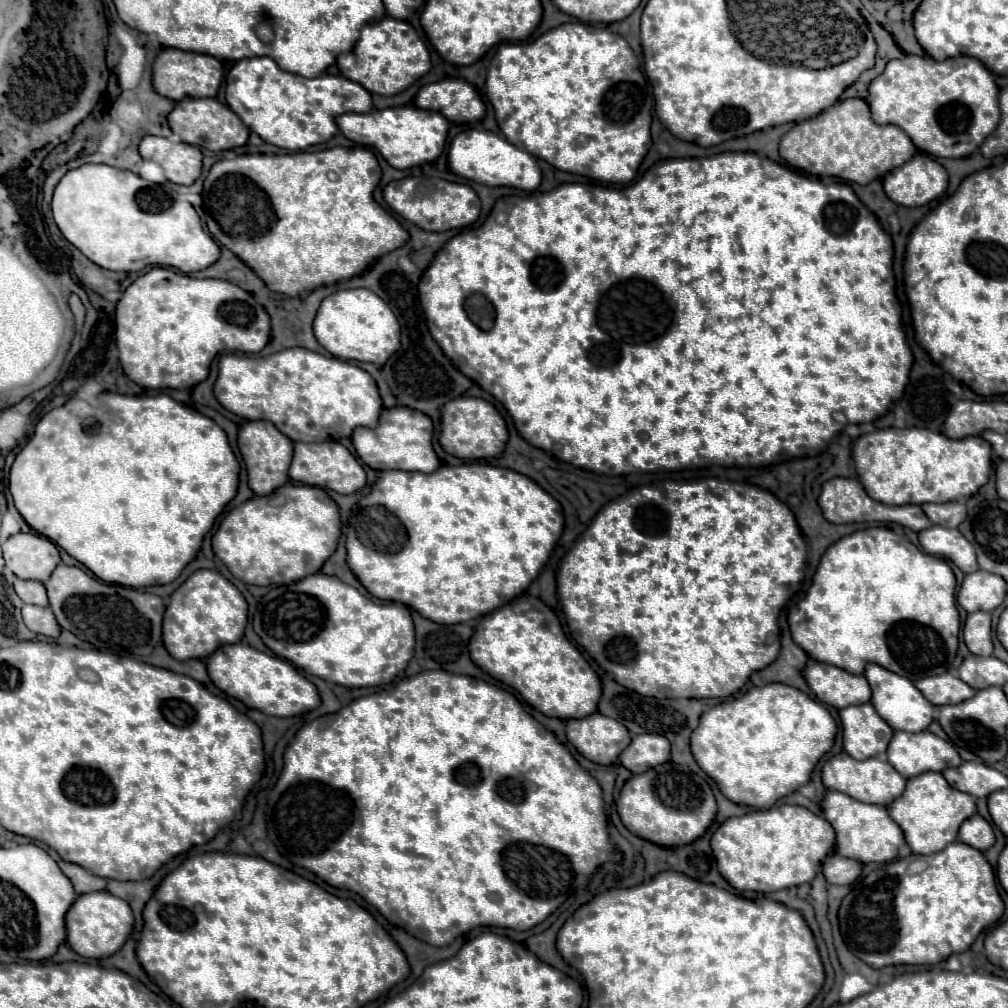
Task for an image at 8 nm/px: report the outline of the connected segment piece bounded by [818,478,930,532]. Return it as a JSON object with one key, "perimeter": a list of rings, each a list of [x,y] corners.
{"perimeter":[[[832,478],[822,486],[822,494],[818,498],[818,504],[822,508],[822,514],[826,520],[834,524],[846,524],[846,522],[898,522],[914,532],[920,532],[922,528],[930,526],[930,520],[924,516],[920,506],[906,504],[906,506],[884,506],[882,502],[872,500],[866,496],[866,490],[862,484],[854,478]]]}

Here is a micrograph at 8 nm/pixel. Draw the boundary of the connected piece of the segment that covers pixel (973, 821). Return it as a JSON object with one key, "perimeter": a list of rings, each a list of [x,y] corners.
{"perimeter":[[[974,814],[960,826],[958,840],[984,852],[994,844],[994,832],[992,826],[980,814]]]}

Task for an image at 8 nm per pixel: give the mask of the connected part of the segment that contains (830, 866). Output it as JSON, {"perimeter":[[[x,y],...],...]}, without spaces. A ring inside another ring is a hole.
{"perimeter":[[[836,852],[828,854],[822,862],[822,874],[826,876],[828,884],[852,884],[862,872],[862,864],[844,856],[838,856]]]}

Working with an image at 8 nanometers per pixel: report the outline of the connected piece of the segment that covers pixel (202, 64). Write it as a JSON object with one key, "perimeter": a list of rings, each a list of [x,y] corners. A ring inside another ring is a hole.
{"perimeter":[[[164,48],[152,66],[152,84],[154,90],[160,96],[166,96],[170,100],[184,100],[184,98],[208,98],[216,96],[218,88],[222,84],[224,68],[222,62],[208,54],[196,54],[196,52],[184,52],[176,48]]]}

